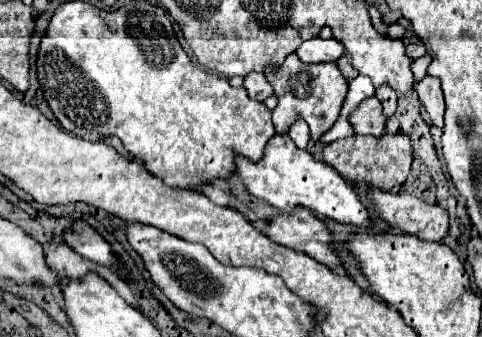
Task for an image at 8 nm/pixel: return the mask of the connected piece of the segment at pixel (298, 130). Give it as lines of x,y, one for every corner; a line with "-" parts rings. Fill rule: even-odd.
296,120
296,124
290,128
288,136
294,140
294,144
298,148
306,148
308,140
310,140
310,132
308,132
308,124
304,120

